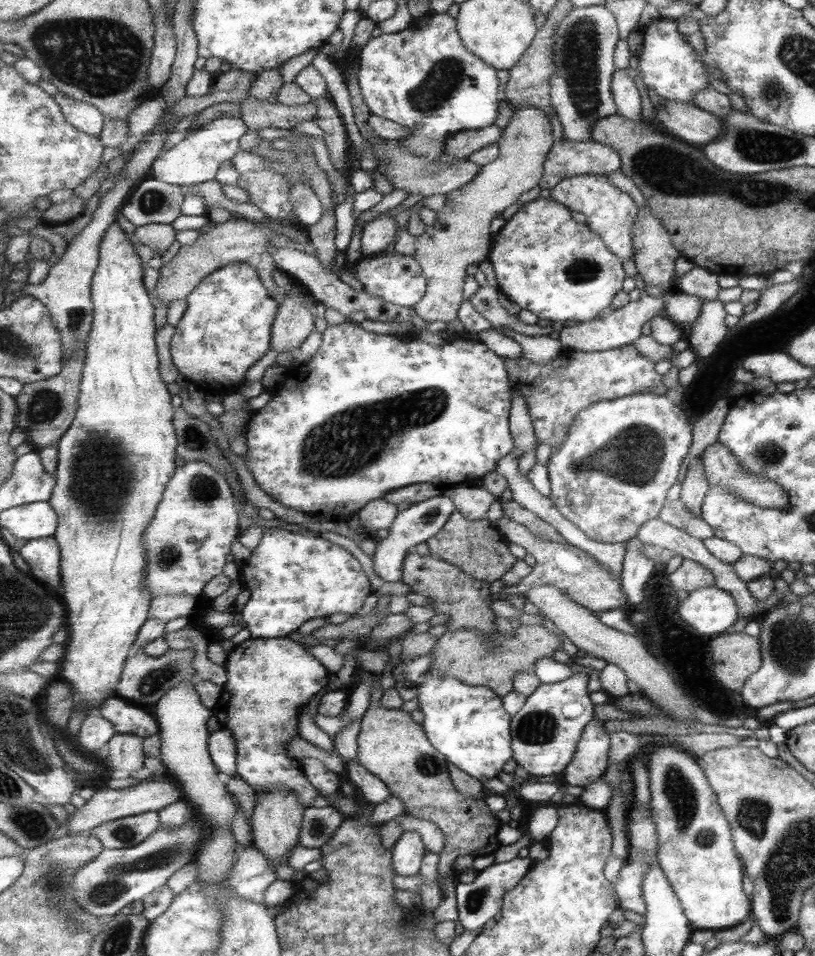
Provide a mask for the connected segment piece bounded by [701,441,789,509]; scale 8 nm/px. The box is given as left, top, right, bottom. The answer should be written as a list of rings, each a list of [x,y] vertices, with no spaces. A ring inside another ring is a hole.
[[[715,441],[711,446],[706,446],[701,452],[701,459],[709,488],[713,488],[713,485],[719,485],[724,489],[731,489],[731,494],[741,497],[741,500],[758,505],[759,508],[783,509],[785,506],[789,506],[789,497],[787,497],[787,493],[783,493],[778,484],[775,484],[773,480],[764,480],[764,478],[758,478],[758,476],[742,470],[738,466],[738,460],[734,460],[734,455],[730,449],[721,446],[719,442]]]

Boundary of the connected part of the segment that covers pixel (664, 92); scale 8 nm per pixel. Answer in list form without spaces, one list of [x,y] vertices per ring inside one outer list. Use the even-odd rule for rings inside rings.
[[[658,18],[643,30],[643,50],[638,57],[645,89],[653,91],[663,102],[692,103],[694,94],[705,86],[705,70],[693,50],[681,40],[675,30],[675,24],[669,19]]]

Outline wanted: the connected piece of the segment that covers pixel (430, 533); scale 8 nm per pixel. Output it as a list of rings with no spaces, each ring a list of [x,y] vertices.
[[[445,493],[441,497],[431,498],[425,502],[411,504],[407,509],[399,511],[399,516],[388,531],[386,538],[377,543],[377,552],[371,557],[373,570],[386,582],[399,582],[403,580],[403,563],[416,544],[426,543],[429,538],[439,535],[455,513],[455,502]]]

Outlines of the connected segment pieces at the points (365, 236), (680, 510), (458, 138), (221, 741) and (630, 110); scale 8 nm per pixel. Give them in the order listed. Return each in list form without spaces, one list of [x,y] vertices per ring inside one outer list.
[[[386,213],[367,222],[361,234],[361,257],[383,253],[391,242],[395,242],[397,235],[397,221]]]
[[[679,497],[677,500],[665,502],[661,512],[657,514],[657,518],[692,538],[701,541],[713,538],[713,530],[702,519],[697,518],[695,514],[691,514],[683,506],[683,502],[679,500]]]
[[[496,124],[479,130],[466,130],[446,138],[445,155],[465,159],[486,146],[495,144],[504,135]]]
[[[221,727],[210,734],[210,753],[222,777],[226,779],[237,773],[238,748],[230,730]]]
[[[629,68],[617,69],[612,84],[612,92],[615,103],[619,107],[619,114],[626,119],[643,124],[641,115],[641,92],[635,86],[633,78],[629,76]]]

